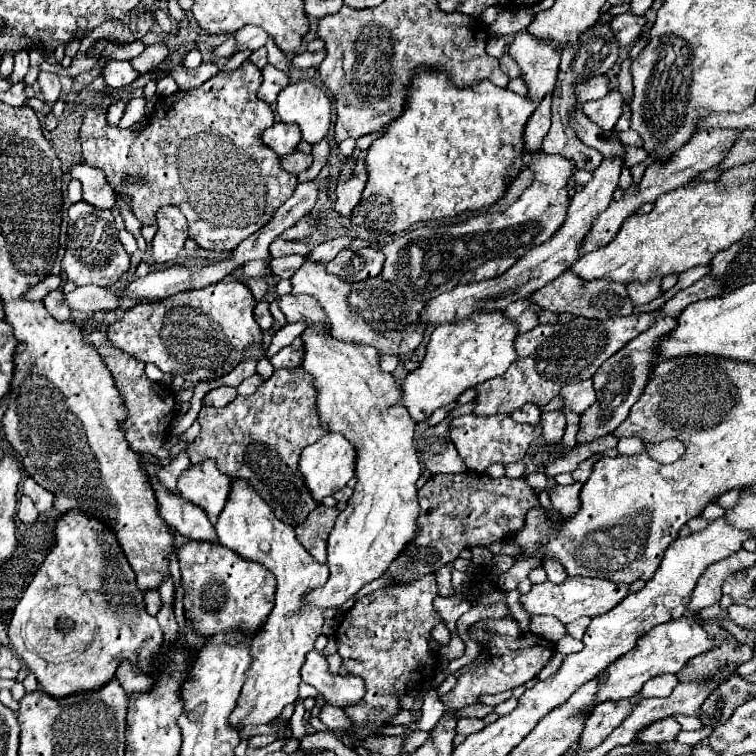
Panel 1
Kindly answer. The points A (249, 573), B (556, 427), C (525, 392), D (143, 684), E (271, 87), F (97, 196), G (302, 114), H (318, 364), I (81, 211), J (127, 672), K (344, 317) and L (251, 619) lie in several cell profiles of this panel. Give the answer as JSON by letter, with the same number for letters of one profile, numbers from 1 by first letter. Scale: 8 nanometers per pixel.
{"A":1,"B":2,"C":3,"D":4,"E":5,"F":6,"G":7,"H":8,"I":9,"J":4,"K":10,"L":1}

